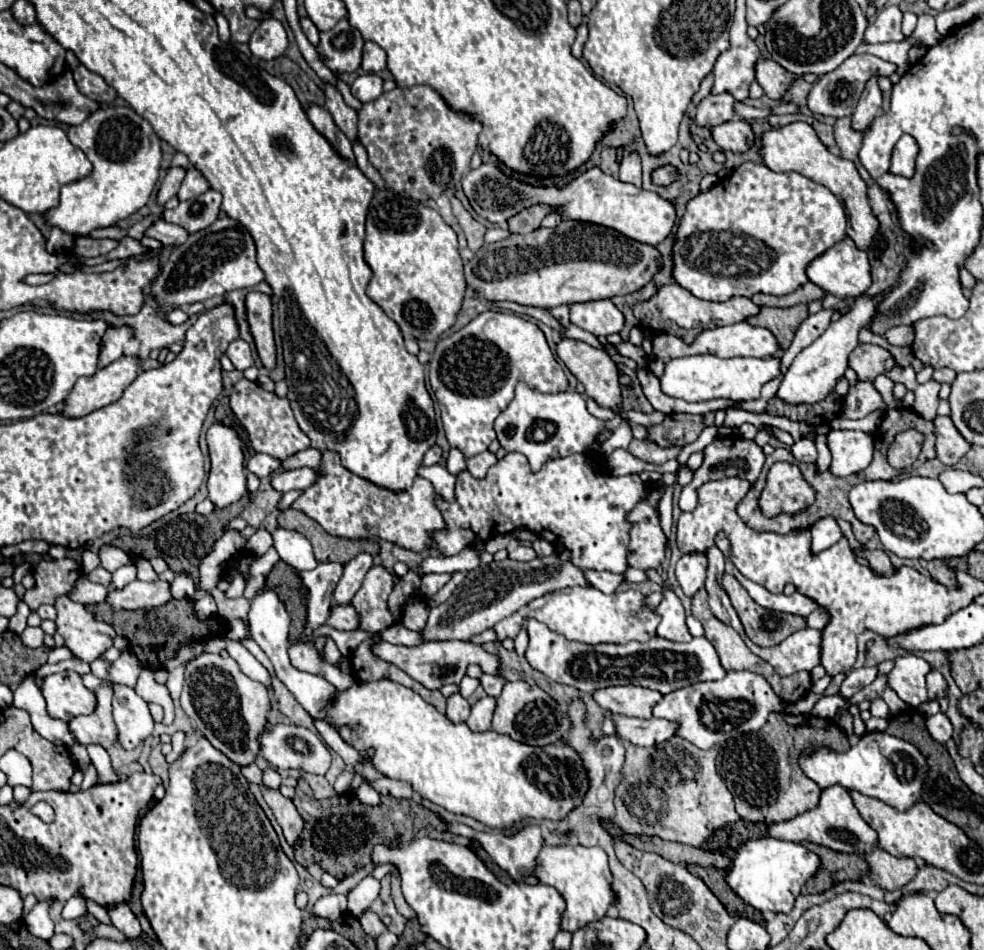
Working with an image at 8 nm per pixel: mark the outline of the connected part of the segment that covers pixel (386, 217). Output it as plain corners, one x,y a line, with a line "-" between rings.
390,189
376,191
366,217
364,259
374,273
368,297
396,321
404,335
426,341
432,337
436,341
454,325
462,307
466,279
456,233
434,209

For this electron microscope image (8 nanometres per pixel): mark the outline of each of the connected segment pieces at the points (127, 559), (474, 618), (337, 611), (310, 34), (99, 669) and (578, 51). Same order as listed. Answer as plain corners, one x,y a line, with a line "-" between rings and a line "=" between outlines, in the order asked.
104,545
102,549
100,549
100,563
102,563
102,567
106,569
106,571
110,571
110,573
114,573
116,569
120,569
120,567
124,567
124,565
132,565
132,557
130,555
126,555
122,549
118,549
118,547
112,547
112,545
=
556,555
536,557
528,563
518,563
512,559
504,559
500,563
492,561
490,565
482,563
478,569
472,569
464,577
464,581
454,589
446,603
430,611
428,623
420,631
420,635
424,637
424,641
470,641
470,637
494,627
500,619
528,605
528,601
534,601
544,593
552,593
574,585
586,585
582,571
570,561
560,561
=
344,605
344,607
334,607
330,611
330,617
326,621
328,625
336,627
336,629
344,629
344,631
350,631
350,629
358,629
360,625
360,615
356,613
356,609
352,605
=
300,17
300,27
302,27
304,35
308,37
308,41
310,41
312,45
316,45
316,43
318,43
318,29
316,29
316,25
314,25
308,17
=
96,659
90,667
92,667
92,673
94,673
96,677
100,677
100,679
108,679
108,677
110,677
110,675
108,675
110,665
112,665
112,663
108,663
108,661
104,661
104,659
=
582,23
576,31
578,31
578,37
576,37
574,45
572,45
572,55
578,57
578,59
582,59
582,47
586,43
586,39
588,39
588,27

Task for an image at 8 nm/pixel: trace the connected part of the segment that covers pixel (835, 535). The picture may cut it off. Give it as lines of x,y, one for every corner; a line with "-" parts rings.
824,517
824,519
816,521
816,525
810,527
810,533
812,533
812,547
810,547
812,553
820,553
820,551
832,547
842,537
842,531
840,531
836,519
832,519
832,517

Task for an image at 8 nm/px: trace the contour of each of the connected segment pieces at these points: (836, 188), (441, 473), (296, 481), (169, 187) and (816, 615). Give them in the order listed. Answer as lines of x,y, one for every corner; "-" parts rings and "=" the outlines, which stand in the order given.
790,123
786,127
770,129
762,135
762,141
764,141
762,159
764,159
766,167
770,167
772,171
796,171
796,173
828,187
844,203
844,207
848,209
850,225
852,225
852,233
848,233
848,237
856,243
858,249
866,251
868,245
872,243
872,237
878,233
880,223
868,205
868,195
866,195
868,187
862,181
856,165
848,159
832,155
808,123
=
422,465
422,467
418,469
418,475
424,477
424,479
428,479
428,481
434,485
436,493
438,493
444,501
454,501
454,499
456,499
456,497
454,497
456,477
454,477
452,473
448,473
446,467
442,467
442,465
424,467
424,465
=
310,467
290,469
290,471
276,475
272,479
272,487
278,489
280,493
286,493
286,491
292,491
292,489
308,489
308,485
312,485
318,477
320,477
318,471
310,469
=
170,167
170,171
166,173
166,177
164,177
162,185
160,185
160,191
156,195
158,205
164,205
168,199
176,197
176,193
178,193
178,189
182,185
184,173
186,173
186,169
182,169
182,167
=
816,609
814,613
808,615
808,625
810,625
812,629
822,631
824,625
828,625
828,613
824,613
824,609

